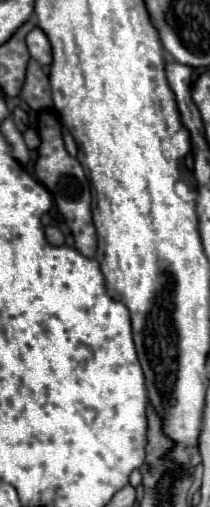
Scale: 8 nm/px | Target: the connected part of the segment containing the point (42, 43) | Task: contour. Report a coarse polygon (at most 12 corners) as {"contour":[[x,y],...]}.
{"contour":[[41,28],[27,34],[31,58],[51,64],[51,46]]}

